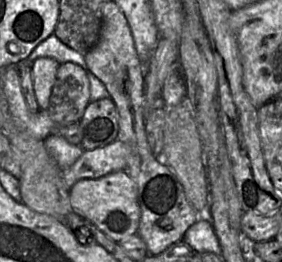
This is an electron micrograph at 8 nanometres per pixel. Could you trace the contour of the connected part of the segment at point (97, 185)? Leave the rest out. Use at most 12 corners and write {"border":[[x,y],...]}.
{"border":[[125,170],[81,179],[74,211],[119,243],[138,232],[137,186]]}

